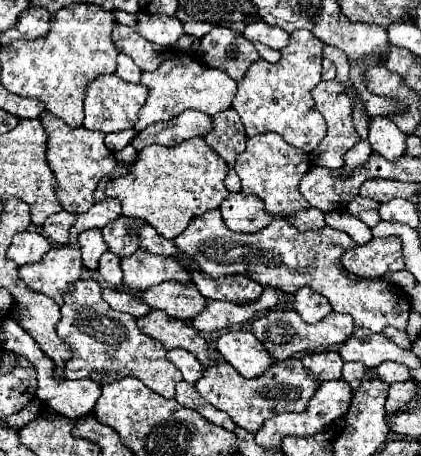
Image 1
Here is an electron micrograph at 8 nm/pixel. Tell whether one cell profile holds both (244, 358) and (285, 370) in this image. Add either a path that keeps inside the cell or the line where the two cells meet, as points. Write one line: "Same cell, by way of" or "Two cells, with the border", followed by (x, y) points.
Two cells, with the border (222, 360), (230, 363), (245, 378), (263, 375), (275, 362)

